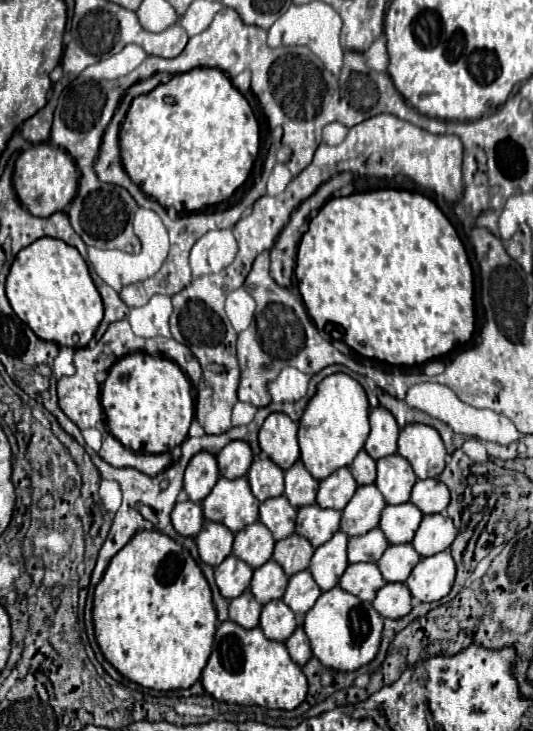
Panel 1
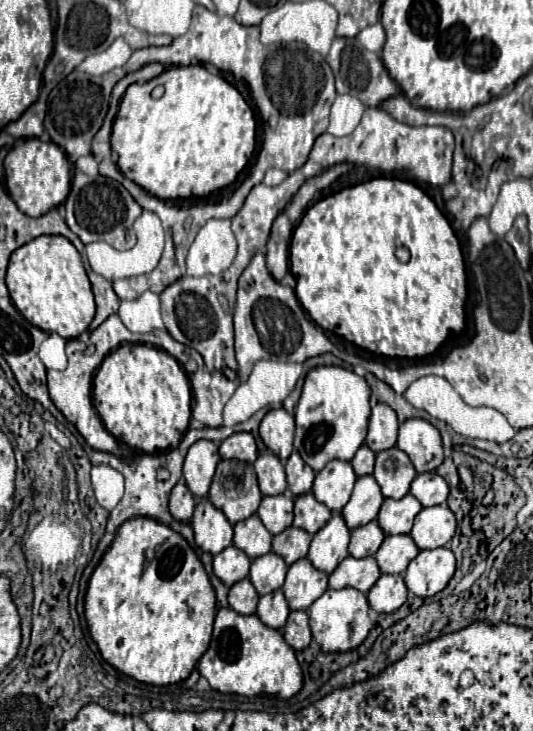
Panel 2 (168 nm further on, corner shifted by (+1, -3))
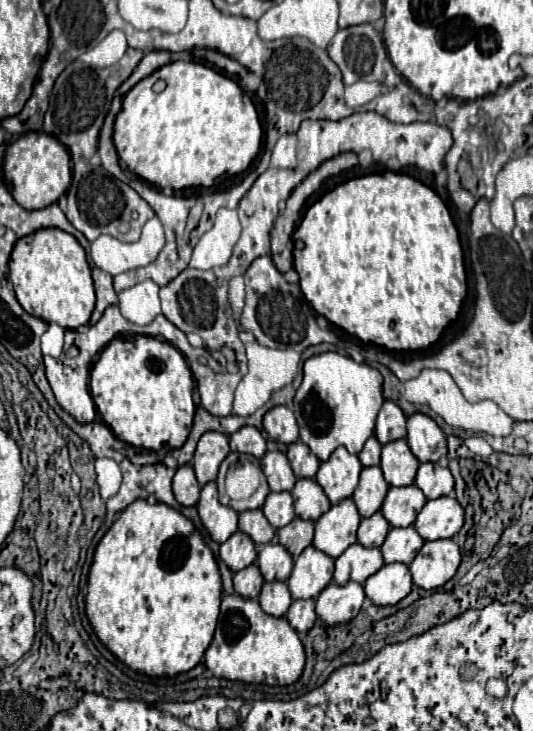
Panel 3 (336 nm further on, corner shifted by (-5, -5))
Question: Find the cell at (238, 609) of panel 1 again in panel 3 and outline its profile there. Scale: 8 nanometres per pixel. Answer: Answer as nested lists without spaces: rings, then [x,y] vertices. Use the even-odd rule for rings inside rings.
[[[253,563],[247,569],[235,573],[233,587],[235,587],[235,593],[243,599],[257,599],[263,587],[263,577],[259,573],[259,567]]]

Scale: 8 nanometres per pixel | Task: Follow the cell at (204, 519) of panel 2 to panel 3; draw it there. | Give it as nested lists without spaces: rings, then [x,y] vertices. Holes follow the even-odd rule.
[[[207,483],[201,489],[201,497],[197,501],[197,511],[203,527],[209,531],[211,539],[217,543],[225,543],[237,531],[237,513],[219,503],[215,483]]]

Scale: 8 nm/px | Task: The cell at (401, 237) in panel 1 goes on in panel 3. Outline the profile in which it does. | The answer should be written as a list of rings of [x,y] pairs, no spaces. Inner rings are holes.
[[[393,171],[351,179],[343,185],[339,185],[337,189],[333,189],[331,193],[327,193],[315,205],[311,205],[307,209],[299,229],[293,235],[293,257],[295,257],[295,271],[301,277],[301,283],[299,283],[301,291],[305,295],[305,299],[309,301],[309,305],[319,315],[323,315],[333,325],[345,329],[349,335],[361,339],[363,343],[373,343],[373,345],[379,345],[379,347],[385,347],[391,351],[421,351],[421,349],[427,349],[429,345],[433,345],[435,341],[439,341],[439,337],[447,329],[447,325],[457,319],[463,299],[467,295],[463,249],[461,249],[459,233],[455,229],[455,223],[449,215],[447,205],[441,201],[441,197],[433,189],[425,187],[423,183],[419,183],[417,179],[413,179],[409,175],[401,175],[401,173],[393,173]]]

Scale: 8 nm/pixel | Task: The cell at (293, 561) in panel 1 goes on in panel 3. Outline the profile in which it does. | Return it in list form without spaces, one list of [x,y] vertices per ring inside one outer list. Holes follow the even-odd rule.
[[[295,517],[291,525],[285,525],[283,529],[277,531],[277,541],[291,553],[293,559],[297,559],[313,543],[313,533],[315,533],[313,521],[303,521]]]

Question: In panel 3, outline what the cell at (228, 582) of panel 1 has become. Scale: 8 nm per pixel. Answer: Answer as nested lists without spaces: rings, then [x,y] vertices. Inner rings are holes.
[[[237,531],[225,543],[221,543],[219,557],[233,573],[237,573],[255,561],[255,557],[257,557],[255,543],[245,533]]]

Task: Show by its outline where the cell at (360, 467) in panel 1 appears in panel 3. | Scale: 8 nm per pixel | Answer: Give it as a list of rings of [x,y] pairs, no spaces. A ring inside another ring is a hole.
[[[369,437],[363,451],[359,453],[359,461],[363,467],[375,467],[381,461],[381,445],[375,441],[375,437]]]

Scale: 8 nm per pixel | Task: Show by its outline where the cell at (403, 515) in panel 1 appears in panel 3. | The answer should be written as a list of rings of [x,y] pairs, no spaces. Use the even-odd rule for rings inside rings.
[[[409,485],[403,489],[389,489],[381,513],[391,527],[411,527],[425,503],[427,497],[417,485]]]

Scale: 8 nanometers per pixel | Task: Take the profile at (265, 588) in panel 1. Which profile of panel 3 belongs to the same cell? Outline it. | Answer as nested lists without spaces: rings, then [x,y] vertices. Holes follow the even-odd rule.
[[[269,543],[259,551],[257,557],[259,571],[267,583],[287,581],[293,569],[293,557],[279,543]]]

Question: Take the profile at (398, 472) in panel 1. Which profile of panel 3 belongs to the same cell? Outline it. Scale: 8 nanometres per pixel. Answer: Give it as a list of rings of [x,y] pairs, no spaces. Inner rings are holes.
[[[405,439],[393,441],[391,445],[383,447],[381,471],[385,475],[385,481],[391,487],[409,487],[409,485],[413,485],[417,469],[419,469],[419,461],[411,453]]]

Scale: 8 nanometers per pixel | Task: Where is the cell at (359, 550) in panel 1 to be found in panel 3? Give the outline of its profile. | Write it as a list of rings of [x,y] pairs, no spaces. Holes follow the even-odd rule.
[[[377,511],[375,515],[361,519],[359,531],[357,531],[357,543],[361,543],[363,547],[381,547],[387,533],[389,533],[391,525],[387,525],[387,519]]]

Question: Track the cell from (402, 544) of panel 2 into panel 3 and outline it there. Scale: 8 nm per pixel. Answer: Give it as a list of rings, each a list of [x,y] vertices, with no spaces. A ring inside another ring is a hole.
[[[415,527],[407,529],[391,529],[385,543],[381,545],[381,553],[385,563],[405,563],[409,565],[419,549],[423,547],[423,539],[415,531]]]

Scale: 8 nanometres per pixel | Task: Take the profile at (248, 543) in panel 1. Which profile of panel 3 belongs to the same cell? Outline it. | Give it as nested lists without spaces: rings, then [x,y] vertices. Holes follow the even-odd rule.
[[[261,509],[243,511],[239,515],[239,531],[249,535],[255,545],[267,545],[275,539],[275,529],[269,525]]]

